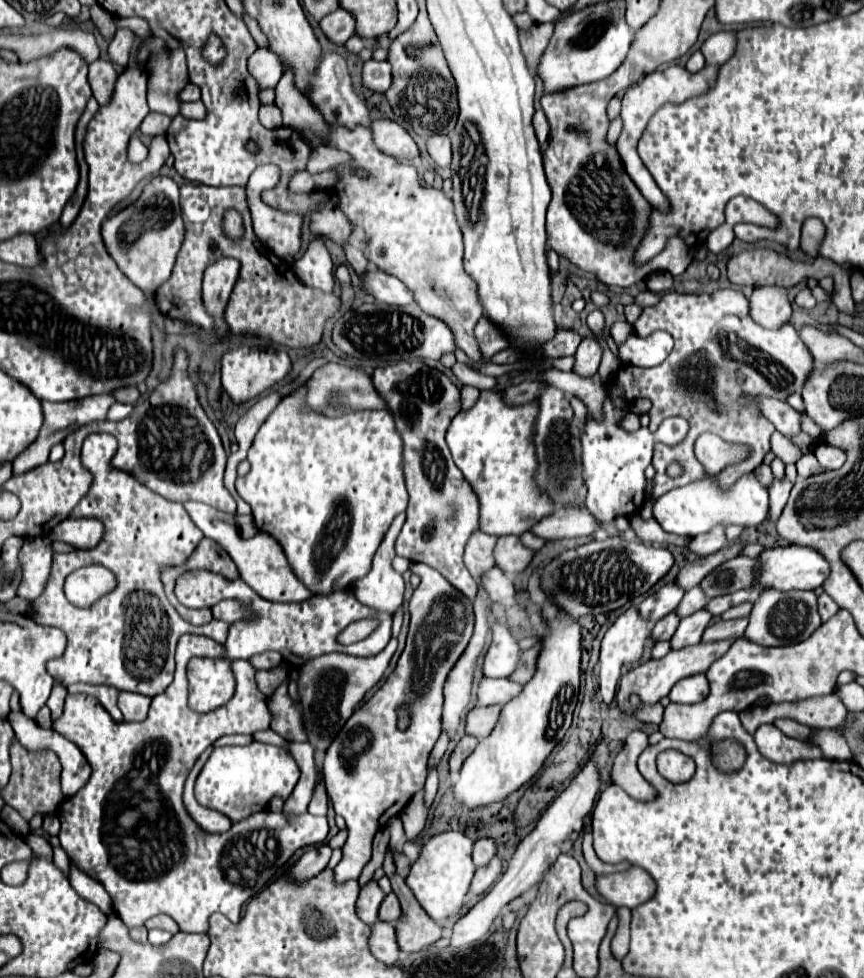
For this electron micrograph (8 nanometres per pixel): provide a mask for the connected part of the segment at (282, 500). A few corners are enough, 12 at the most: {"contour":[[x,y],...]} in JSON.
{"contour":[[305,387],[235,489],[311,589],[351,589],[407,509],[391,413]]}

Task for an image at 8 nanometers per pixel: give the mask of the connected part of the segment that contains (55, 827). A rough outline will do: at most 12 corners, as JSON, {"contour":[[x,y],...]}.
{"contour":[[57,815],[43,819],[43,830],[50,836],[59,834],[61,823]]}

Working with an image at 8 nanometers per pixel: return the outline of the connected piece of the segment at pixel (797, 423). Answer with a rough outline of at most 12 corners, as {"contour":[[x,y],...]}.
{"contour":[[759,399],[759,409],[785,437],[801,433],[801,413],[785,401]]}

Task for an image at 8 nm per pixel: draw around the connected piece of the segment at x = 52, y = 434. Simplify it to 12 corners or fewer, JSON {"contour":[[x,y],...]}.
{"contour":[[113,395],[41,401],[43,427],[13,459],[13,473],[45,463],[53,443],[103,421]]}

